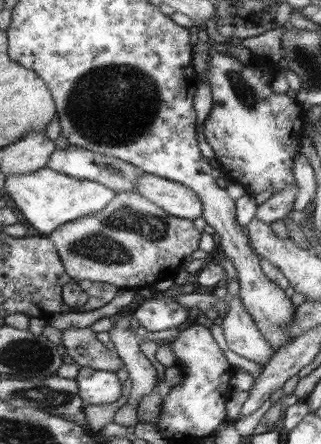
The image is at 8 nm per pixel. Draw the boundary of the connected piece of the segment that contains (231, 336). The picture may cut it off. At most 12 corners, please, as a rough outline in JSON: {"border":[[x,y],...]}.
{"border":[[241,296],[221,323],[231,352],[267,365],[275,349]]}

